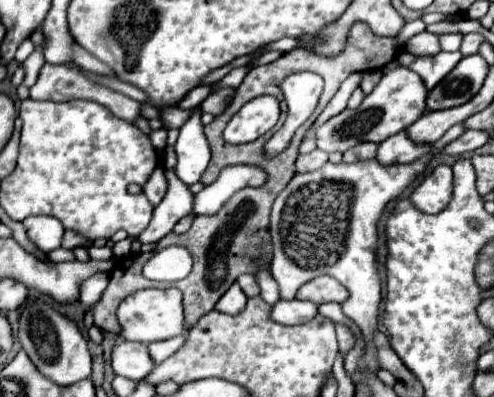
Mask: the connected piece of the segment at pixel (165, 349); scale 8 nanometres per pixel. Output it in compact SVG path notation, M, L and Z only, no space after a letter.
M179 335L179 337L171 337L171 339L165 339L165 341L155 341L155 343L149 343L149 355L153 359L155 365L163 363L167 357L171 357L181 345L185 343L185 335Z

